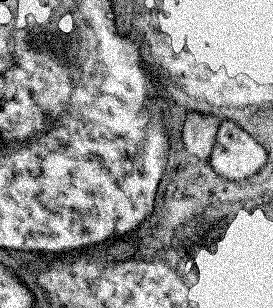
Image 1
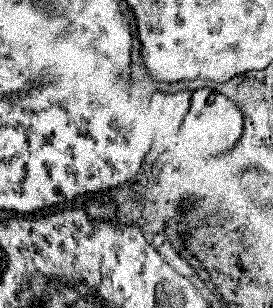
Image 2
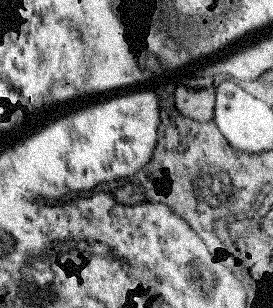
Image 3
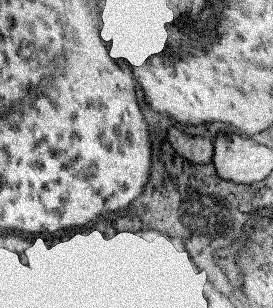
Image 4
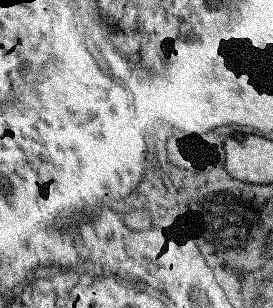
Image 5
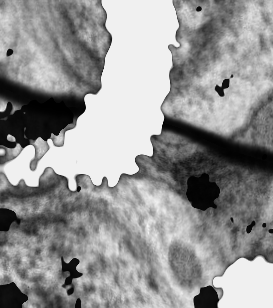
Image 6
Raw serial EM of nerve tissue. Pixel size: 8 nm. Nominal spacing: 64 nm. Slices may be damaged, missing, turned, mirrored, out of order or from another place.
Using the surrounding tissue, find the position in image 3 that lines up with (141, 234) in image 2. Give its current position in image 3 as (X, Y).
(167, 219)

